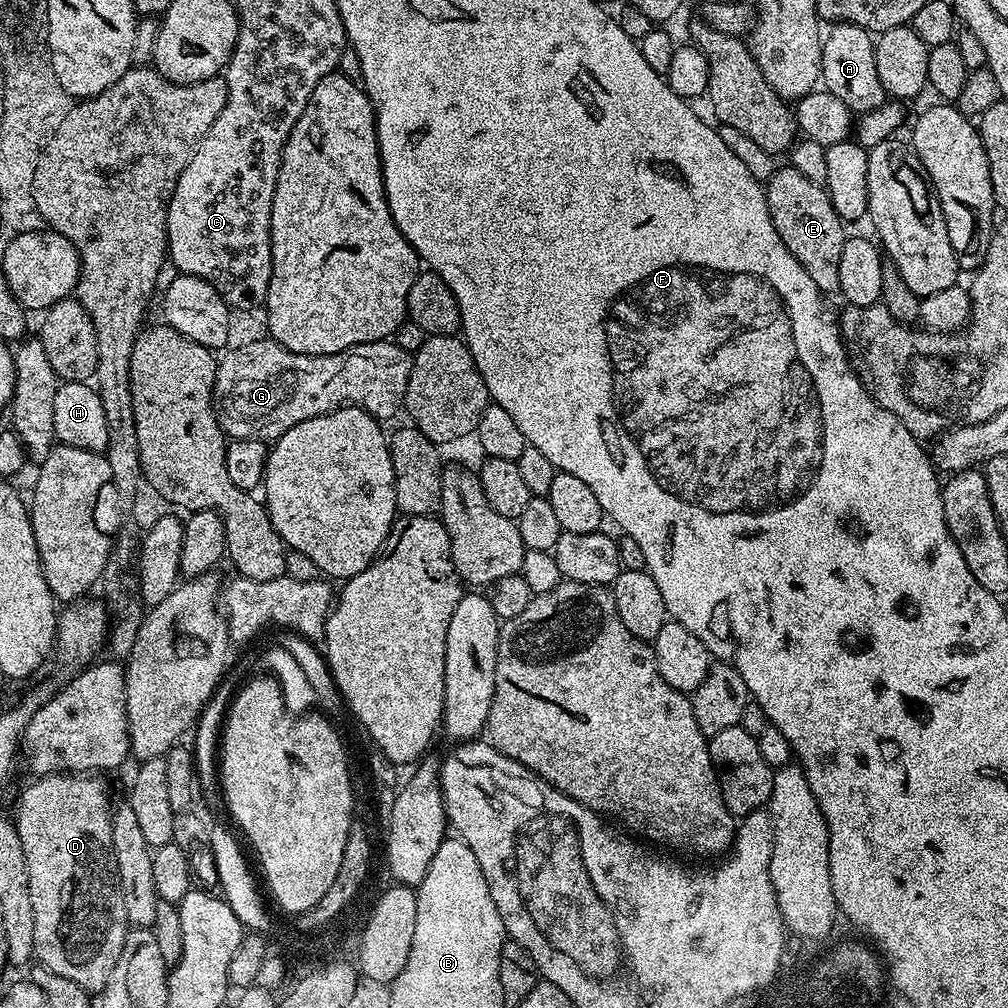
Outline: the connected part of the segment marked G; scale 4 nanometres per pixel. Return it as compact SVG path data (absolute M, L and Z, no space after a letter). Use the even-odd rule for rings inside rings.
M263 339L252 340L233 352L225 351L225 356L219 357L212 391L212 408L225 437L233 440L258 439L275 442L279 436L286 434L286 430L298 426L298 422L306 422L306 418L317 415L321 410L331 409L339 401L336 399L340 395L348 399L345 401L349 405L366 410L381 422L387 422L396 411L399 413L403 409L406 382L410 382L412 356L396 343L379 340L369 344L356 344L352 348L345 348L343 352L334 353L333 356L307 356L286 350L286 346L282 346L277 340Z

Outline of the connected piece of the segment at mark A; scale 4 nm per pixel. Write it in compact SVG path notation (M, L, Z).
M833 23L827 29L826 39L822 44L822 62L820 74L823 87L834 98L842 98L853 114L863 114L886 103L886 93L882 82L878 82L878 66L874 62L876 41L873 33L862 26Z

